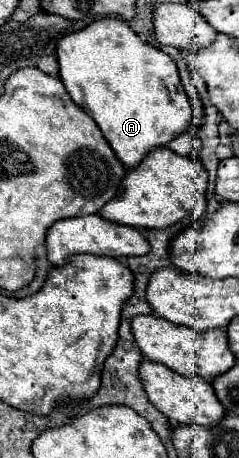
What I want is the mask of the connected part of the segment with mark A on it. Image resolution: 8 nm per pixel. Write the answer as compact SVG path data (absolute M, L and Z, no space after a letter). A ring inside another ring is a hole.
M101 18L77 32L65 34L57 42L57 62L61 82L65 84L71 100L97 122L105 140L127 168L137 166L137 162L141 162L153 148L167 146L175 136L193 126L191 104L183 84L179 82L175 62L163 50L141 42L125 20Z

